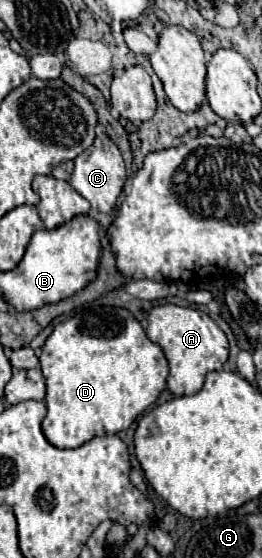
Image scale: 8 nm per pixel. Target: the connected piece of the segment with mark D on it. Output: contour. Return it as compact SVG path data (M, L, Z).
M91 303L63 323L57 323L41 349L41 371L47 385L47 415L43 419L43 435L59 449L75 449L97 435L119 433L127 429L149 405L157 401L165 389L169 375L165 353L149 341L139 321L123 307Z

